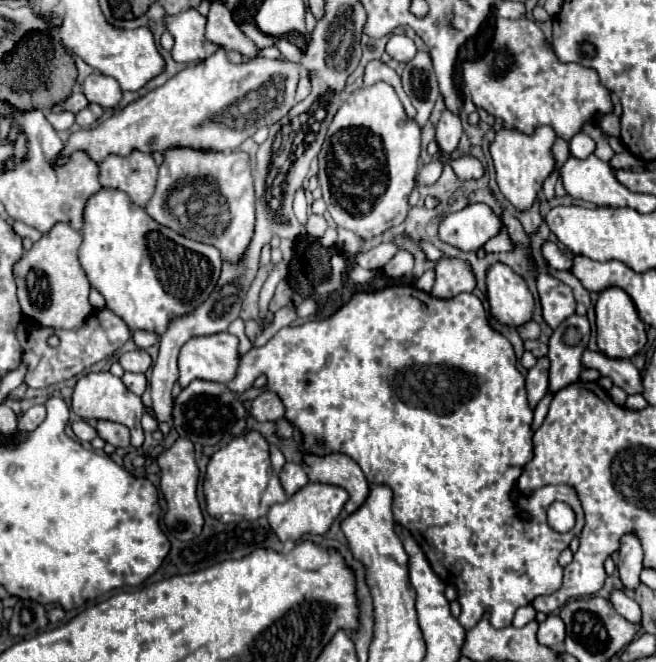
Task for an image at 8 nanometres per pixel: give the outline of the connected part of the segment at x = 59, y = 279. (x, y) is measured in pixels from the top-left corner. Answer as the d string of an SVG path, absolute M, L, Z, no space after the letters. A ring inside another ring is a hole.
M55 224L13 266L13 276L17 282L17 298L25 318L41 326L53 326L63 330L79 328L81 324L85 324L93 308L89 304L91 286L77 260L81 242L83 236L69 224Z

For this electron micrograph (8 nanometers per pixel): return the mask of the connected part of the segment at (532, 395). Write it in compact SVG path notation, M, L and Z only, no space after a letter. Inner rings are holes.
M539 358L537 364L527 374L527 400L531 408L535 408L537 402L547 394L547 388L549 388L549 360Z

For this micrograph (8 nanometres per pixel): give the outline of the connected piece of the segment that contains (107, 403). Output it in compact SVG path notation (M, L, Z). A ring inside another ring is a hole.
M89 372L81 376L73 388L71 410L83 420L111 420L111 422L125 424L129 430L143 430L141 416L145 410L141 398L131 390L127 390L123 380L113 376L111 372Z

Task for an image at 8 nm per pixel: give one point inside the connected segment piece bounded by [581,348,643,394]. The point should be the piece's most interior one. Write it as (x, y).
(620, 370)

